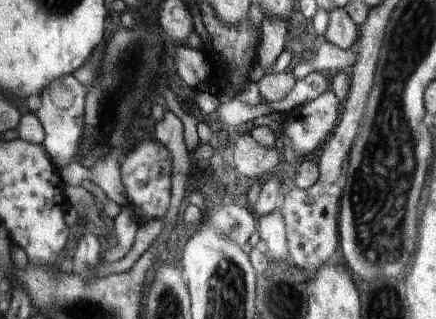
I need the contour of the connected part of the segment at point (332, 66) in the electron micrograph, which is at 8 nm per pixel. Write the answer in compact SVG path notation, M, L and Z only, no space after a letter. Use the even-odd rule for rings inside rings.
M325 40L318 41L318 48L310 50L310 56L304 56L303 61L292 70L296 80L301 80L311 72L332 70L339 72L344 68L353 67L358 60L355 49L342 50Z

